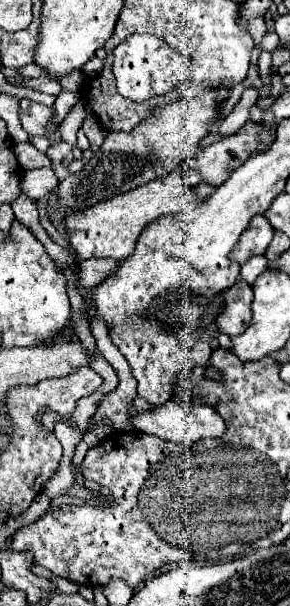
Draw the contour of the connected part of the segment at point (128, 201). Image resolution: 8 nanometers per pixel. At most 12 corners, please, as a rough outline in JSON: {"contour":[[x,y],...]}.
{"contour":[[180,169],[66,215],[80,259],[134,253],[164,215],[200,207]]}

